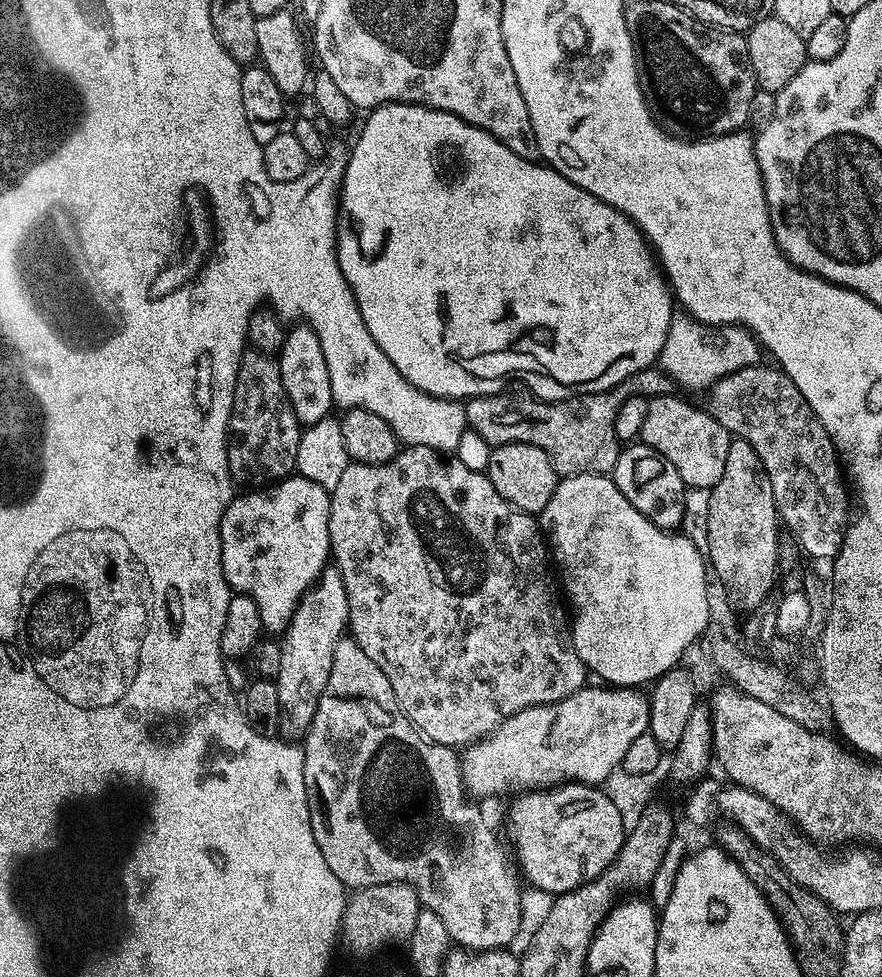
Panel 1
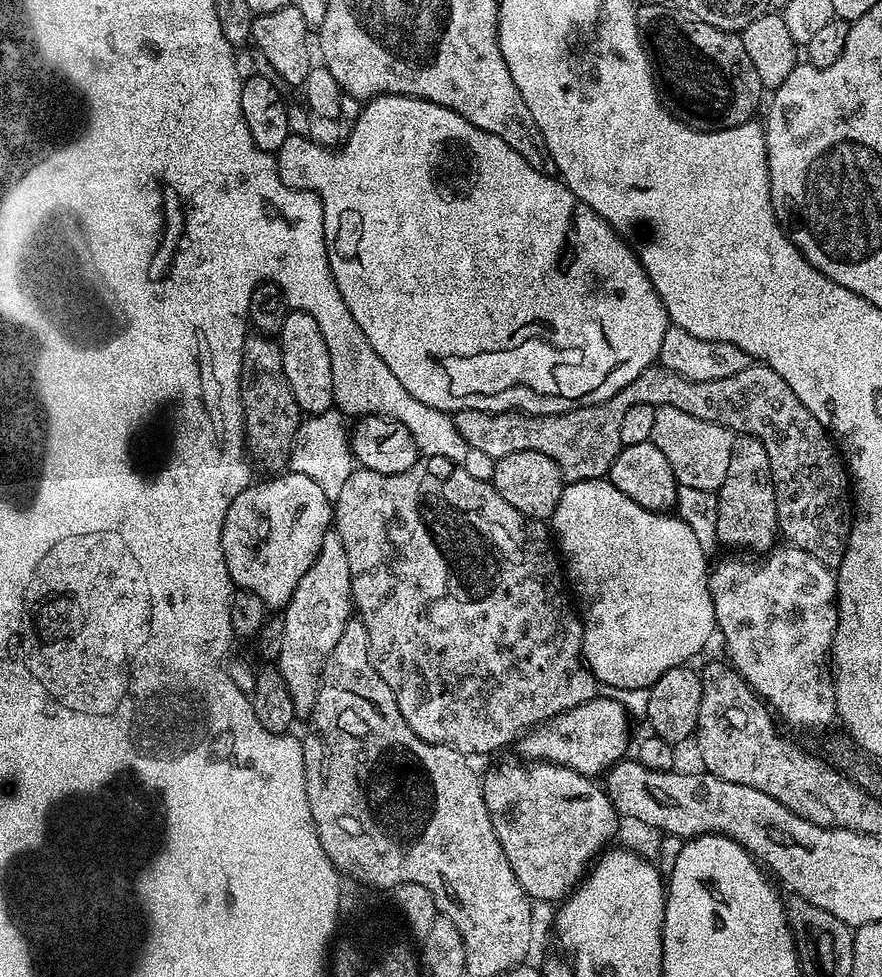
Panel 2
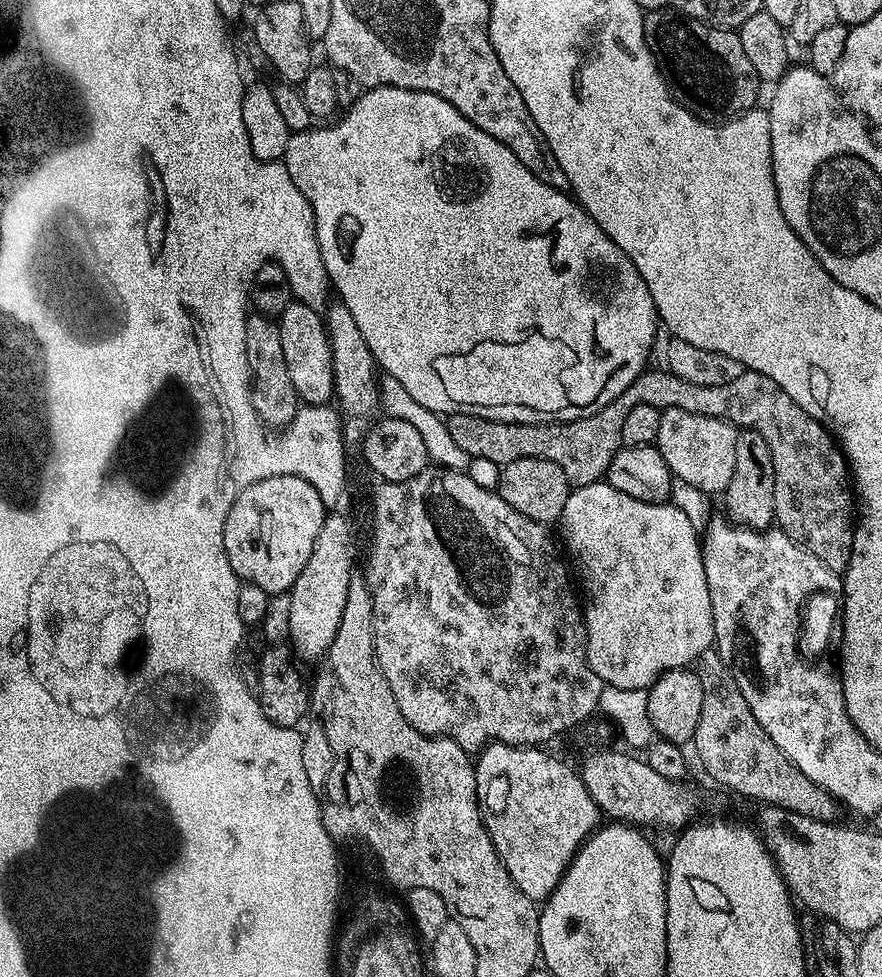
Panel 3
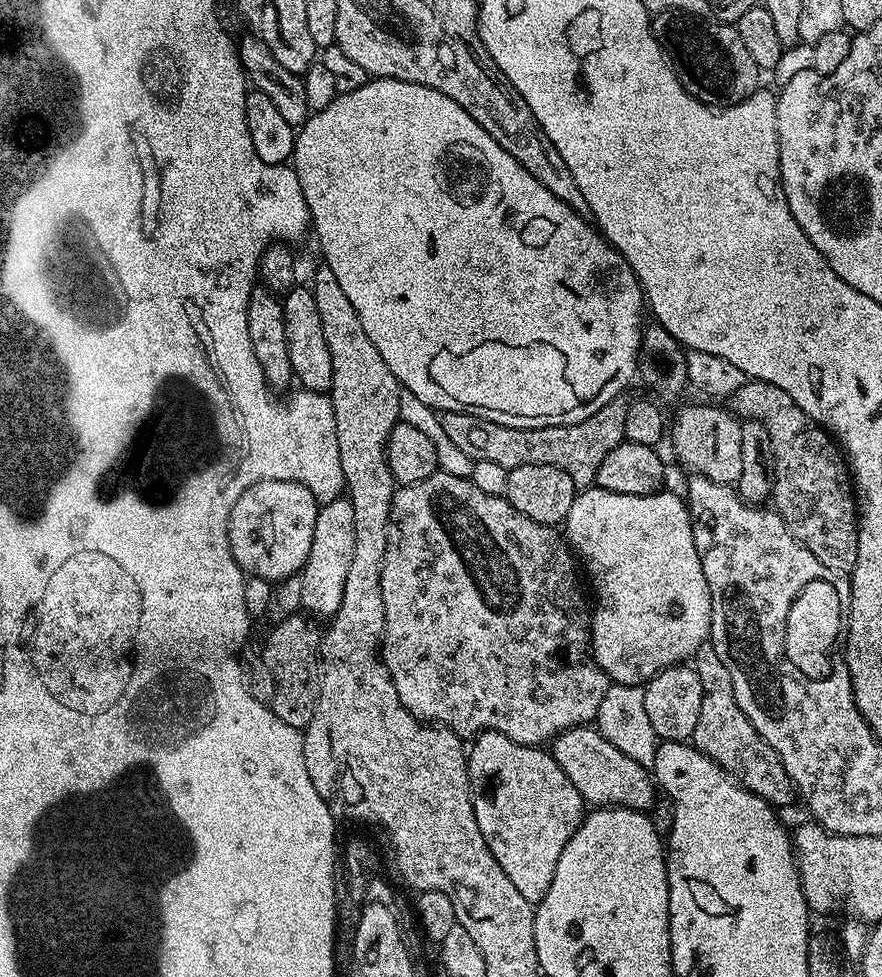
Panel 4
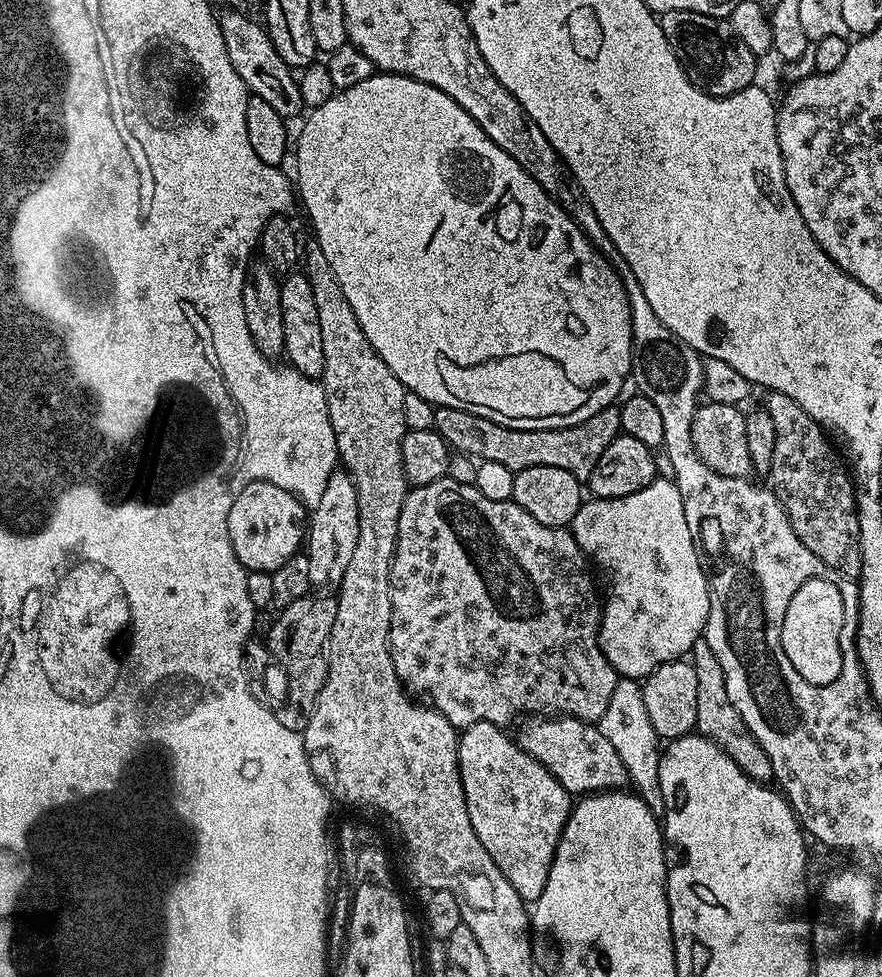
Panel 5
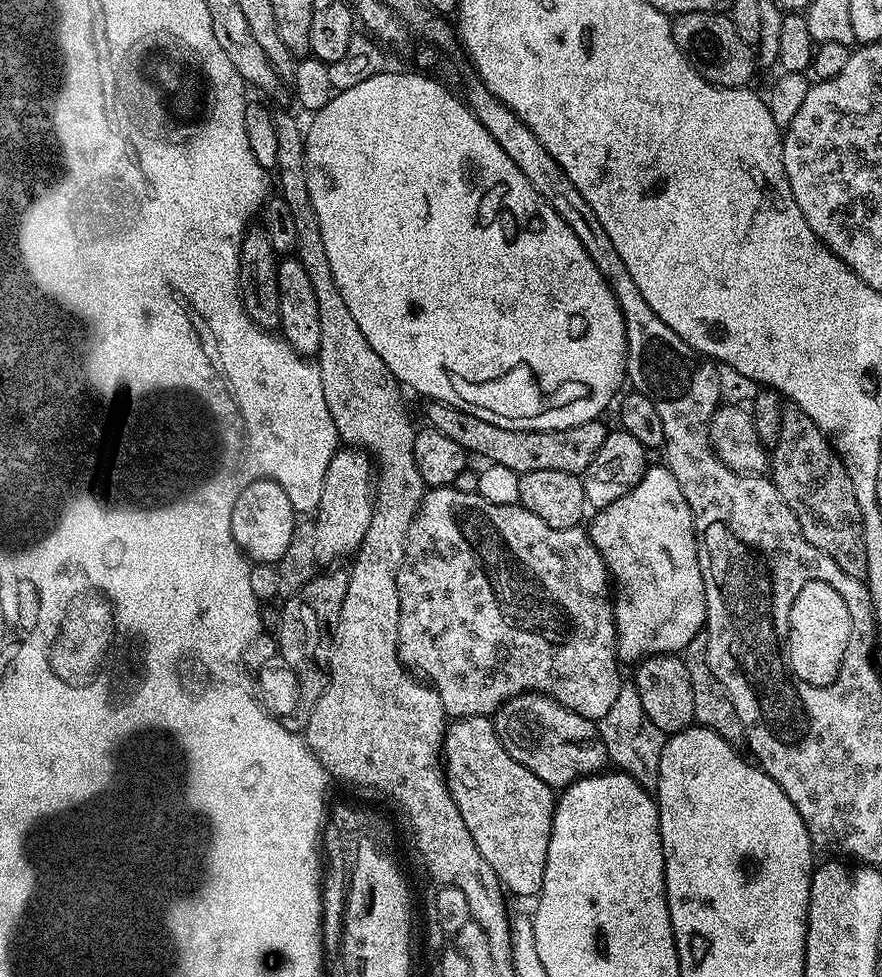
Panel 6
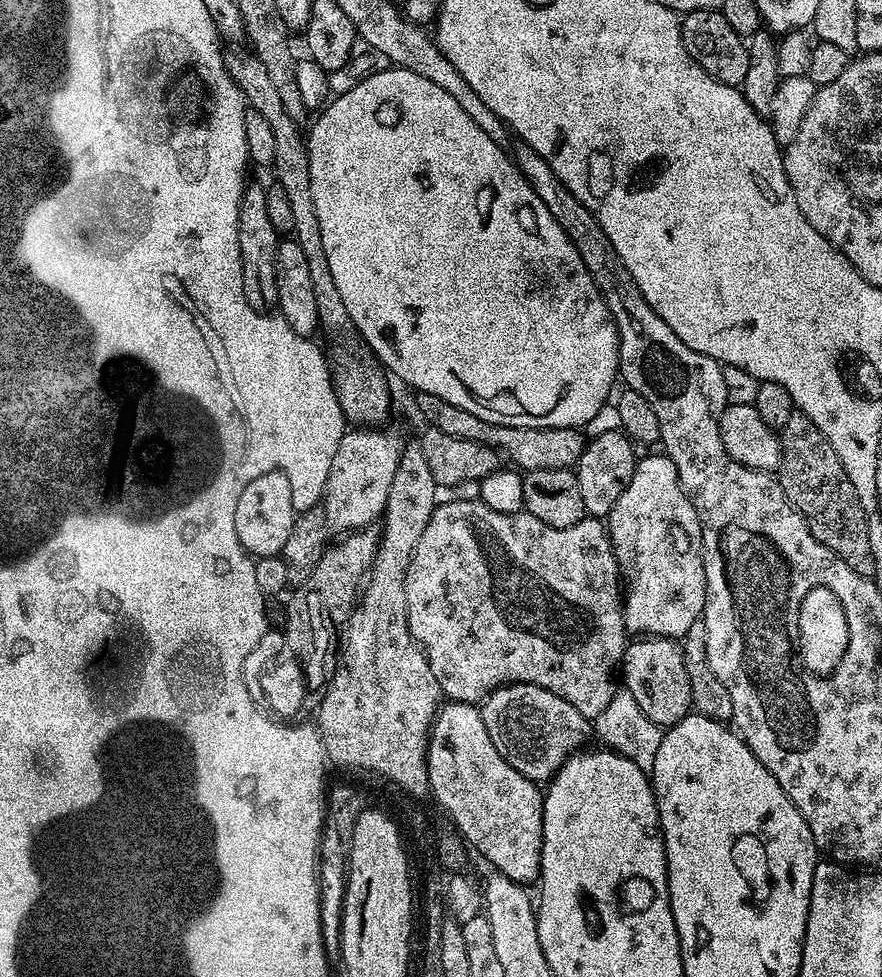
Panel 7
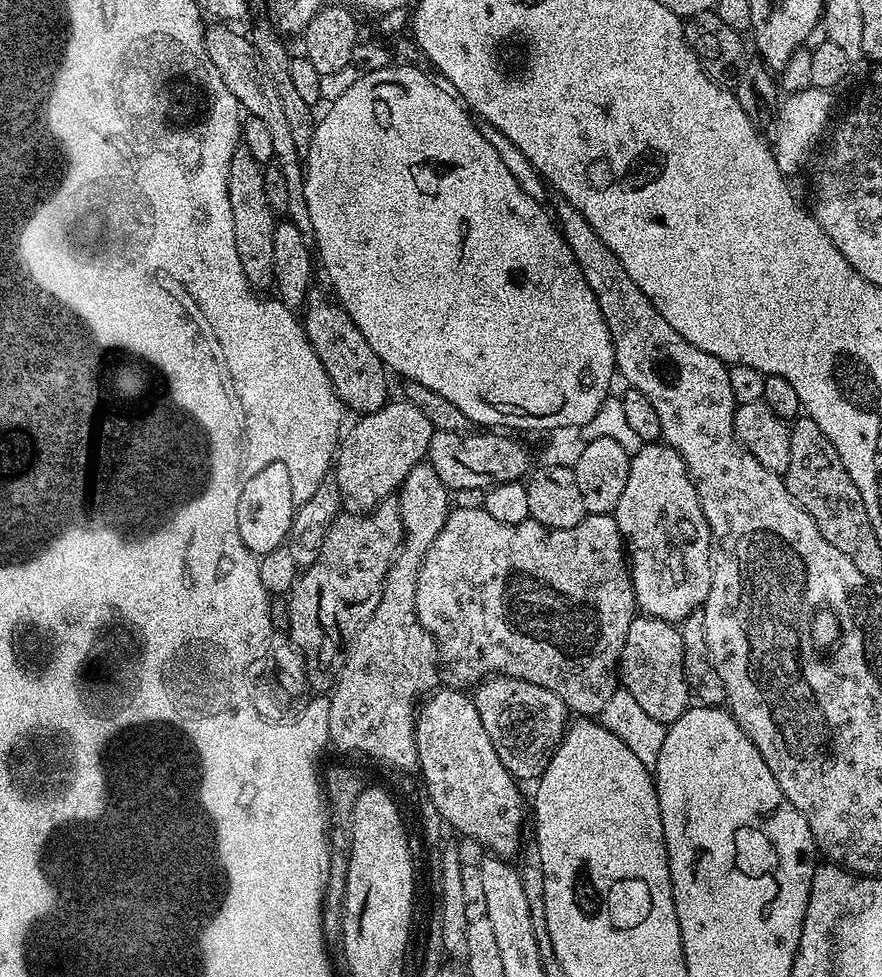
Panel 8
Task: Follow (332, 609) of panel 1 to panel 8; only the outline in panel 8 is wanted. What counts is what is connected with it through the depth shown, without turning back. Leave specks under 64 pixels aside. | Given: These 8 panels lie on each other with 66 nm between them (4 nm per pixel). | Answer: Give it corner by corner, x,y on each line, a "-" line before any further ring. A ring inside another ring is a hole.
403,398
389,399
376,412
357,420
360,421
340,437
334,457
334,479
343,507
349,513
363,514
389,499
412,467
427,457
434,430
422,410

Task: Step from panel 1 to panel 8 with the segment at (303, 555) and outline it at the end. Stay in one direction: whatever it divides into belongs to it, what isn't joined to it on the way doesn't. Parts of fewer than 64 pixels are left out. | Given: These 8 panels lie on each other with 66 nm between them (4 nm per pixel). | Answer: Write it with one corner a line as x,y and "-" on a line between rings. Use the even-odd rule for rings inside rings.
270,462
262,466
262,470
258,470
258,474
254,474
254,478
246,482
246,486
242,486
236,507
238,534
253,557
264,556
287,541
297,500
297,496
292,493
292,474
288,465
282,462

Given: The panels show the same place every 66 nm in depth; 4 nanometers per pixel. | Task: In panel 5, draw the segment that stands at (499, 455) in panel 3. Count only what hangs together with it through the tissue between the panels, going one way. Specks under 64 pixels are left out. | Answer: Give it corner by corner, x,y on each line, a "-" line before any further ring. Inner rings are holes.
768,392
766,409
774,422
776,441
774,442
771,475
776,475
780,481
774,484
775,491
780,497
780,505
790,518
790,526
794,526
794,534
819,560
828,568
838,570
847,580
856,582
860,579
862,570
862,550
860,549
860,514
856,507
856,490
853,477
842,459
841,453
836,452
833,441
827,432
821,428
794,398
786,398
786,394
-
454,406
437,407
432,414
432,428
448,444
453,453
475,458
477,461
499,462
511,472
530,470
530,466
558,466
569,474
574,474
581,482
587,482
598,458
606,451
606,446
621,435
619,407
609,406
598,410
586,422
578,422
565,428
546,430
514,430
490,422
490,418
478,418
466,410
454,410

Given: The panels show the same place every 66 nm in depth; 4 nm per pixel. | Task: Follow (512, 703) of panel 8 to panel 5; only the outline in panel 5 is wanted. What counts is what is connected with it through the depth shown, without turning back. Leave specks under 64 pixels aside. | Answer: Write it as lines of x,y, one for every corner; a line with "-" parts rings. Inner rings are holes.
553,715
551,718
528,718
517,732
514,732
516,744
526,754
530,754
573,797
587,796
593,792
620,790
629,783
626,766
618,758
610,741
602,738
599,727
586,720
576,720
573,716

